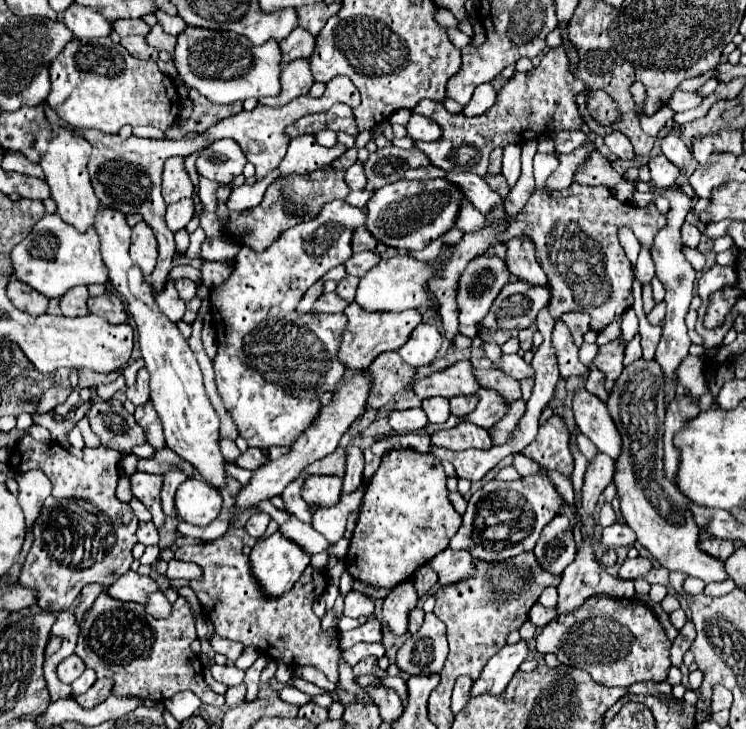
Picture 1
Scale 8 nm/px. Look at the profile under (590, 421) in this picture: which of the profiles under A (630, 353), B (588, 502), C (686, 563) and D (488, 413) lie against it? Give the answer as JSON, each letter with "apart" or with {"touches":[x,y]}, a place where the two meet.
{"A":"apart","B":{"touches":[607,454]},"C":{"touches":[617,429]},"D":"apart"}

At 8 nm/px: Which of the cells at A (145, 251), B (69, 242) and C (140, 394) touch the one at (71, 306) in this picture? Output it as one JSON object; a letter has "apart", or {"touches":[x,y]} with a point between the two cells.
{"A":"apart","B":{"touches":[72,288]},"C":"apart"}

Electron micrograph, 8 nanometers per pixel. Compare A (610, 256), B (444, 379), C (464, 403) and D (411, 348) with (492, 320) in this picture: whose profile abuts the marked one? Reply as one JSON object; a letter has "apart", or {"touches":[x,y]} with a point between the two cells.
{"A":{"touches":[551,295]},"B":"apart","C":"apart","D":"apart"}

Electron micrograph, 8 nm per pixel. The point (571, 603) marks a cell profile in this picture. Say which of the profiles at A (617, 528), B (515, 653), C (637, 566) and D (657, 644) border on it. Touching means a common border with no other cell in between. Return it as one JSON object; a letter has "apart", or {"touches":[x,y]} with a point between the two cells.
{"A":{"touches":[595,556]},"B":"apart","C":{"touches":[625,579]},"D":{"touches":[591,596]}}

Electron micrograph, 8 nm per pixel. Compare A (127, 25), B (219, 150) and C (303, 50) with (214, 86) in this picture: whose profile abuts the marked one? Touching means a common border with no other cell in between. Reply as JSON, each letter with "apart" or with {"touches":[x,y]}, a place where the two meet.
{"A":"apart","B":"apart","C":{"touches":[281,53]}}

